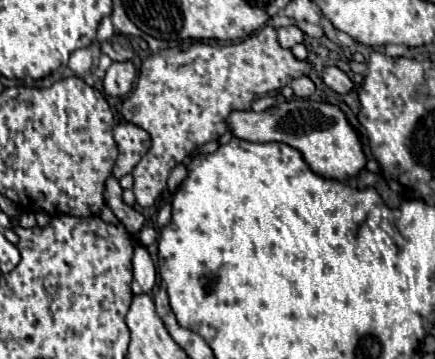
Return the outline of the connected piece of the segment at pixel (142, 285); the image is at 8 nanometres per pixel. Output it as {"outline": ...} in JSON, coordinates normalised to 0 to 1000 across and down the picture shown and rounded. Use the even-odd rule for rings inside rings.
{"outline":[[[310,685],[310,713],[306,713],[306,813],[310,819],[333,819],[347,813],[356,797],[356,741],[343,713],[343,702],[329,685]]]}

